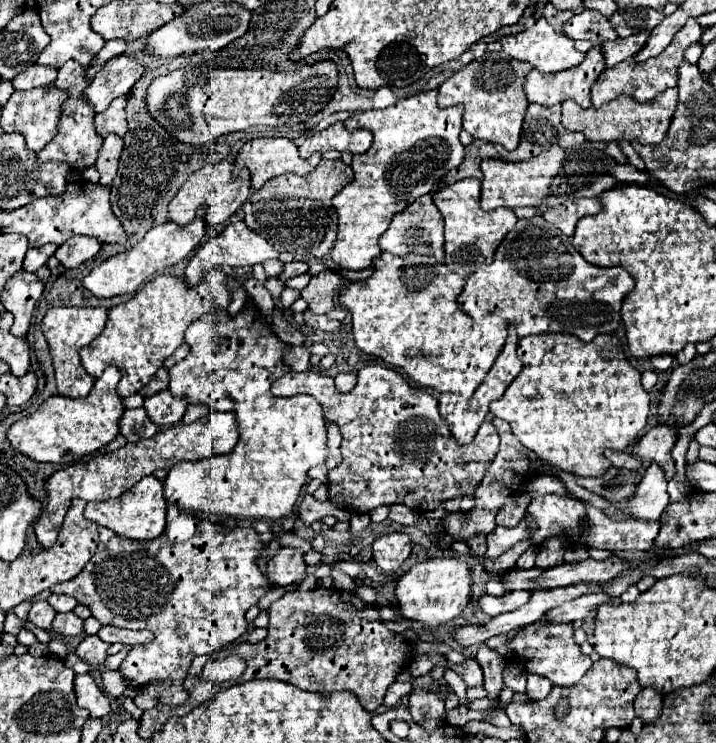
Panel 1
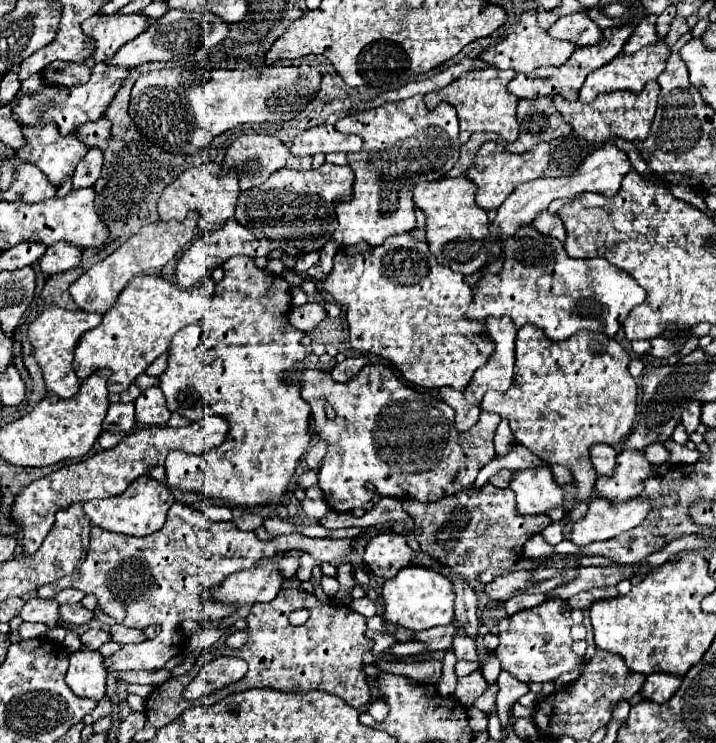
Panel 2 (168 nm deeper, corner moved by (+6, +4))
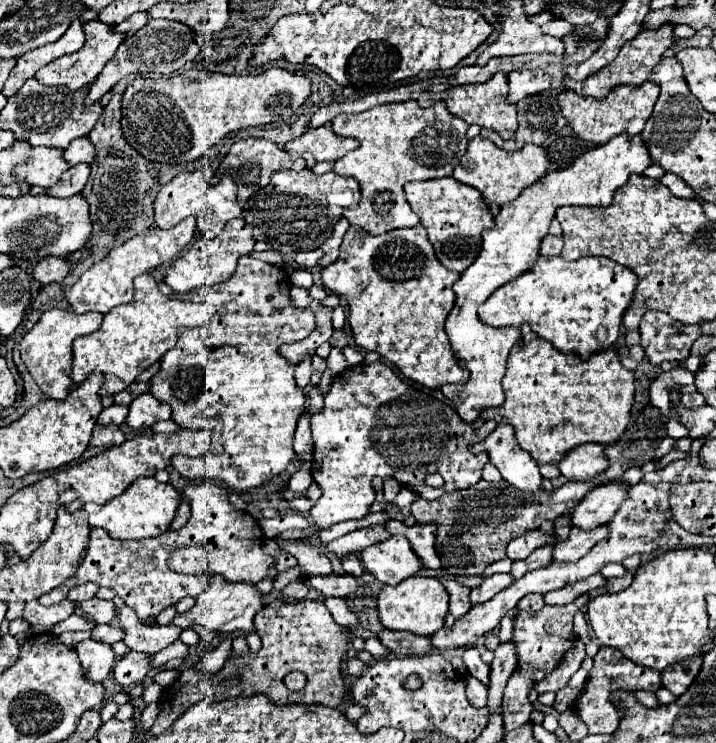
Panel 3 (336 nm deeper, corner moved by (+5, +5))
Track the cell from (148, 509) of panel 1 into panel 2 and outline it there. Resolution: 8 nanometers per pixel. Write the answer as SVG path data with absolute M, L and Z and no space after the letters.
M142 475L130 483L130 487L118 495L118 497L108 497L108 499L98 499L98 501L86 501L84 503L84 513L90 517L92 525L102 527L106 531L122 533L122 535L136 535L144 537L150 535L158 529L162 529L166 521L166 513L174 503L174 495L168 485L152 479L150 475Z

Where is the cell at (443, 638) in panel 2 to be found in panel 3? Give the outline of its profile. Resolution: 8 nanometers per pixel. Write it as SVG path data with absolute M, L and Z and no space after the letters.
M383 630L379 634L379 640L395 654L401 656L425 656L433 650L431 636L417 636L411 632L391 632Z

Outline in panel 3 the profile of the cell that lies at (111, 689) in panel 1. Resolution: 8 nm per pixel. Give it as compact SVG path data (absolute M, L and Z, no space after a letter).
M95 624L95 628L91 630L91 638L99 640L99 642L105 642L105 644L113 644L113 642L123 638L123 630L113 628L109 624Z

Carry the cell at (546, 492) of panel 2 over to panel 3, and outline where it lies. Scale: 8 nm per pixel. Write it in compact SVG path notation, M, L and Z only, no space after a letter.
M499 424L485 440L475 444L471 450L487 452L489 460L497 466L503 480L521 492L535 494L541 490L543 476L537 462L527 454L515 438L515 430L509 424Z

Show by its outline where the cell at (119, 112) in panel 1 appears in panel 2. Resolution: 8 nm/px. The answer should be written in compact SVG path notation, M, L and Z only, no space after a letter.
M100 119L96 123L86 123L80 127L78 131L78 139L88 147L98 147L98 149L104 149L106 143L108 143L108 135L110 135L110 121L108 119Z

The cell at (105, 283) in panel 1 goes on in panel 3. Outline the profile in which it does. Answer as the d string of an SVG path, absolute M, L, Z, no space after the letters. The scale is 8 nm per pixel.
M187 218L169 230L147 228L143 234L133 236L125 244L113 248L101 262L85 270L81 278L67 290L67 302L71 304L71 310L75 314L85 314L85 312L107 314L115 306L129 304L133 300L133 278L165 262L171 262L175 254L179 254L191 242L193 232L195 232L195 218Z

